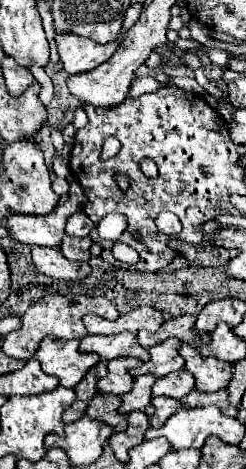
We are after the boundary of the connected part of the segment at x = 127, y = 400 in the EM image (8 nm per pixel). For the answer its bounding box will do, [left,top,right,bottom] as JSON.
[120,375,156,415]

